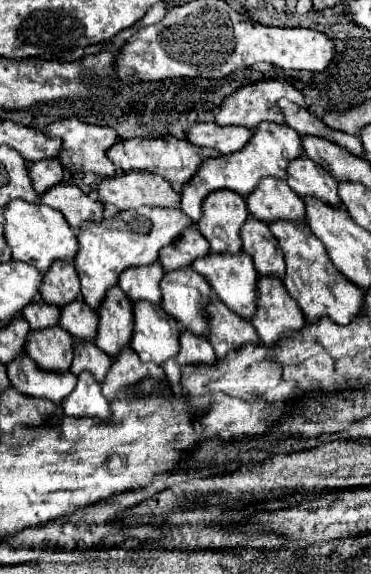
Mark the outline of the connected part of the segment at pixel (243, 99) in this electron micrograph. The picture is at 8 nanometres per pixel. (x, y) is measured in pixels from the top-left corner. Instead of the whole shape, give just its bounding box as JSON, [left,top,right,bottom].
[216,79,307,129]

